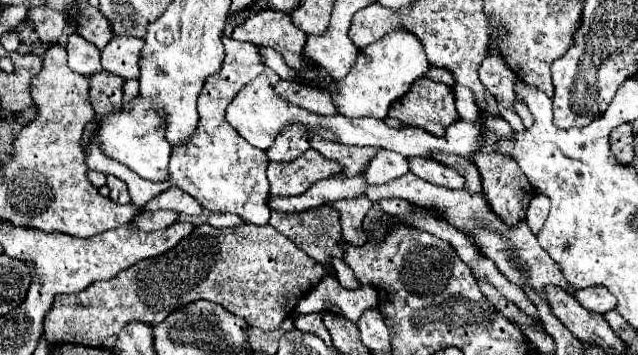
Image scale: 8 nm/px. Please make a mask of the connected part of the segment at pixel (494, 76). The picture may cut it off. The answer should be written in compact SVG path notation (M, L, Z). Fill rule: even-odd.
M490 42L490 56L480 64L478 76L480 76L480 82L498 98L498 108L504 120L512 126L512 130L522 132L524 128L522 120L508 110L510 102L514 102L514 92L510 86L510 82L514 82L514 72L510 70L510 66L506 66L504 58L498 54L498 48L494 46L494 42Z

